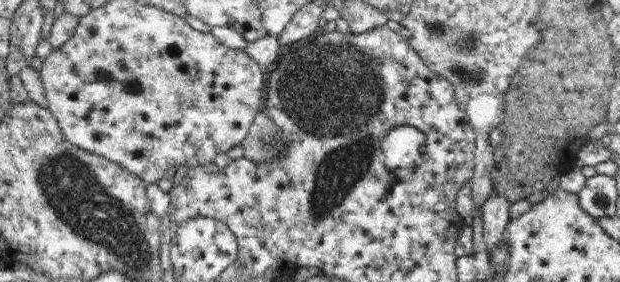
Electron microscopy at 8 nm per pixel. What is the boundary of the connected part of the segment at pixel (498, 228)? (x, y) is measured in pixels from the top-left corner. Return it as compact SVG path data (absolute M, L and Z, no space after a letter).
M493 191L489 200L484 202L480 215L483 220L484 242L487 244L488 255L504 241L504 232L511 220L510 204L505 196Z

